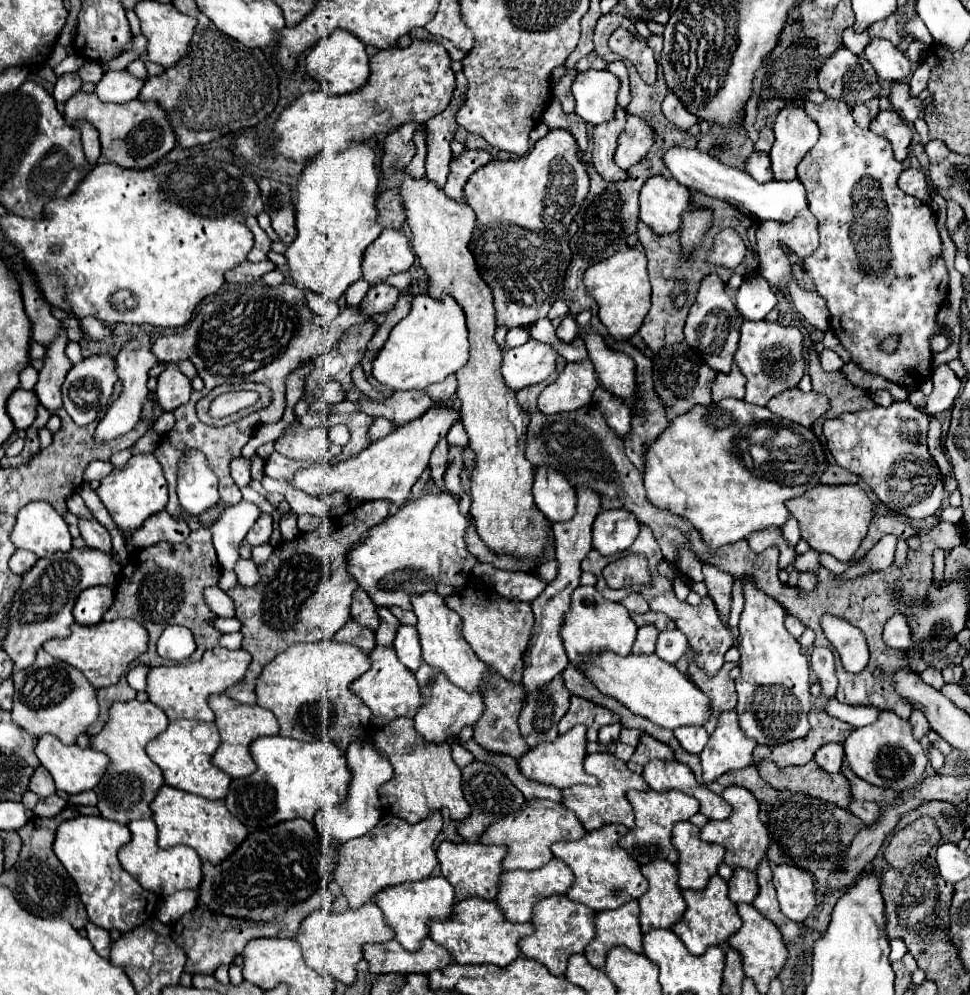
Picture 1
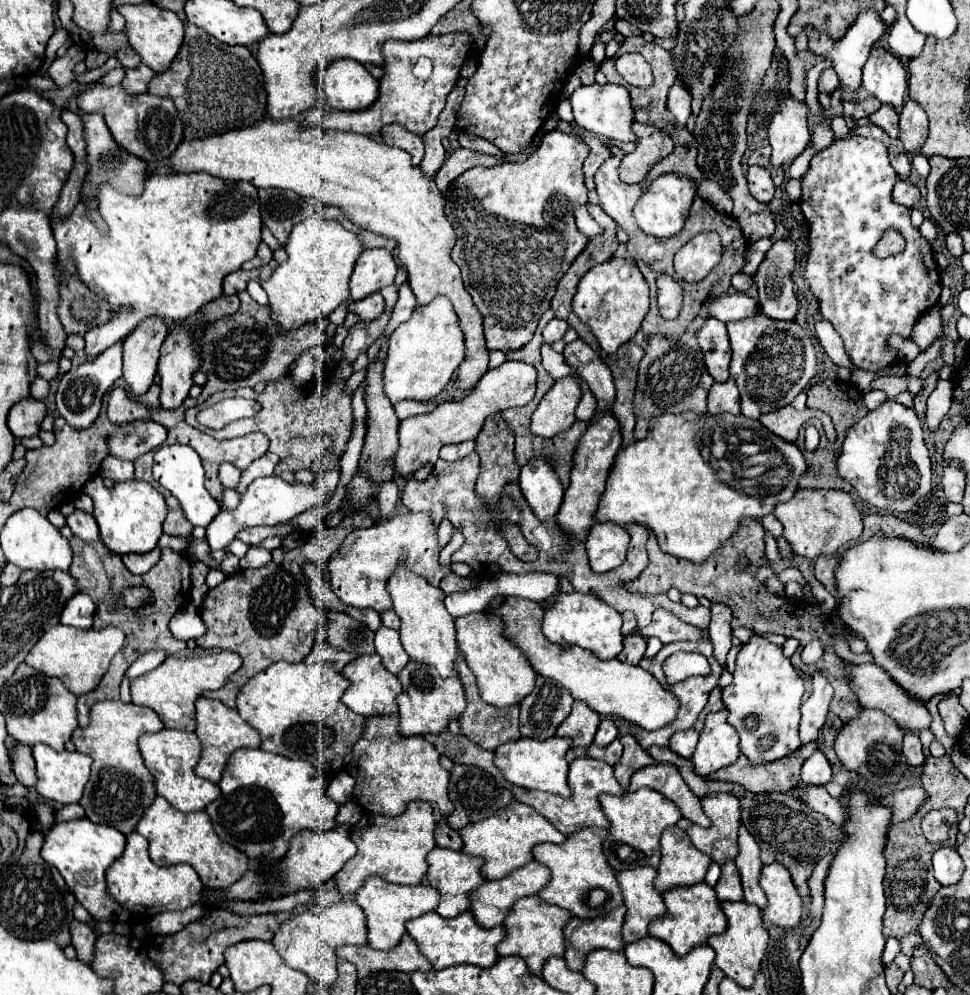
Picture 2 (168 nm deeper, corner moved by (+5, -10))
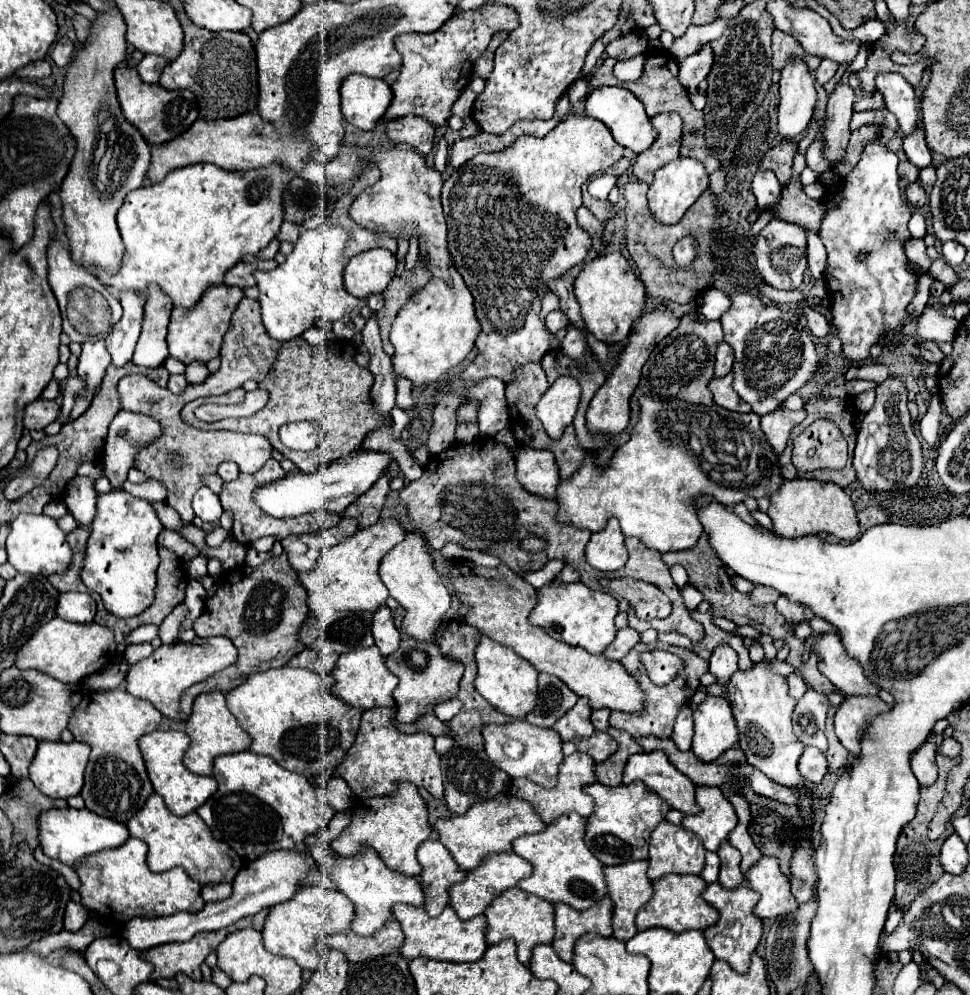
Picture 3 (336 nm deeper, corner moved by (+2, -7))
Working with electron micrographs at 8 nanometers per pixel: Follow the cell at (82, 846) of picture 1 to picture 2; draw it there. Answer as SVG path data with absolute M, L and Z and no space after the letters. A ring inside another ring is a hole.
M87 817L71 819L65 823L55 823L53 829L45 835L41 849L43 859L57 867L61 877L67 881L69 889L77 901L91 913L93 919L113 919L121 913L121 905L115 903L105 891L105 871L125 849L125 835L109 825L91 823Z

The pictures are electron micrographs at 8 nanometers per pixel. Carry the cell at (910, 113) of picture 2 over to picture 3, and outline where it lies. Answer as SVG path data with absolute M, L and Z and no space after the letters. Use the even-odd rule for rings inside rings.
M916 128L912 134L904 136L904 152L906 152L908 160L912 164L916 164L918 168L926 168L932 162L932 152L928 150L924 132L920 128Z

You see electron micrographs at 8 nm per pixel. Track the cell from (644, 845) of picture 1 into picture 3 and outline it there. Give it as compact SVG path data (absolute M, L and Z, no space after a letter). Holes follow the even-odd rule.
M596 782L586 786L584 790L596 800L596 810L588 818L586 828L586 844L592 850L592 854L606 866L626 864L632 860L648 860L650 834L666 818L670 806L664 800L660 800L656 792L650 792L640 782L630 786L620 784L616 788L608 788Z

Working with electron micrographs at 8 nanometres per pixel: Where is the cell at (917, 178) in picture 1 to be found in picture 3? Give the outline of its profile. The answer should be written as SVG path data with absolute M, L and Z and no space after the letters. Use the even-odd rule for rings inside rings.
M914 182L914 184L906 186L906 200L912 206L924 206L928 202L928 194L926 194L926 190L920 184Z

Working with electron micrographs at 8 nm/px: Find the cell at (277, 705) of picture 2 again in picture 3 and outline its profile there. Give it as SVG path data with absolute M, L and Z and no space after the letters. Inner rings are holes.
M270 668L248 676L244 684L226 694L226 704L238 718L240 726L252 736L250 752L276 758L282 768L304 774L310 784L322 786L334 776L334 768L342 762L354 744L360 708L352 708L338 696L332 696L332 676L306 668Z

